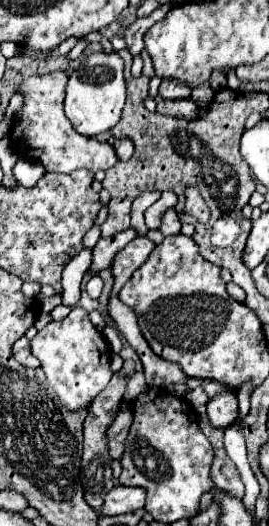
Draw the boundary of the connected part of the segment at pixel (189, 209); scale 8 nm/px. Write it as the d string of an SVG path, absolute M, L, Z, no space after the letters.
M193 187L185 189L185 207L183 207L183 211L187 215L193 215L195 219L199 219L201 223L209 221L209 207L205 205L203 197L199 195L199 191L193 189Z

